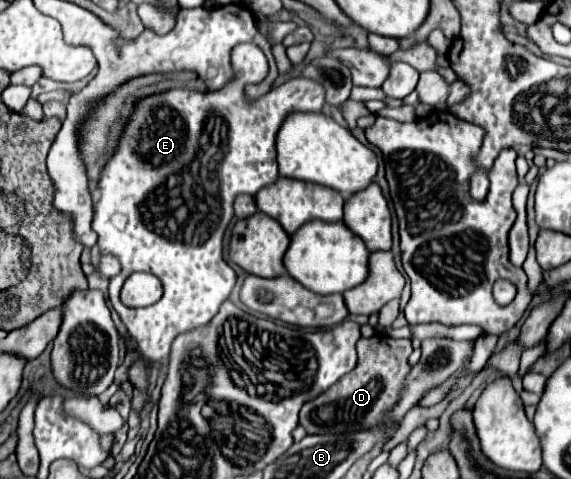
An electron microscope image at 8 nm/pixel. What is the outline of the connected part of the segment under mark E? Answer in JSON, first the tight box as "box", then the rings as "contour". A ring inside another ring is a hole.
{"box":[92,43,326,363],"contour":[[[240,43],[232,49],[230,61],[234,77],[218,91],[174,87],[146,97],[146,105],[126,121],[118,147],[104,163],[100,179],[92,185],[92,189],[98,191],[92,229],[98,235],[100,255],[114,255],[122,265],[122,271],[110,279],[110,301],[126,325],[130,339],[136,343],[136,351],[150,363],[166,363],[172,341],[180,333],[210,323],[220,305],[228,299],[236,285],[236,273],[224,261],[222,241],[224,231],[234,217],[234,199],[240,193],[256,195],[258,189],[272,185],[280,177],[276,163],[276,135],[286,117],[298,111],[320,113],[326,103],[322,85],[306,77],[290,79],[272,88],[272,93],[264,95],[260,101],[246,103],[244,85],[248,83],[248,77],[266,73],[266,57],[260,47]],[[134,271],[148,271],[162,281],[164,295],[152,307],[130,309],[120,301],[120,289]]]}

